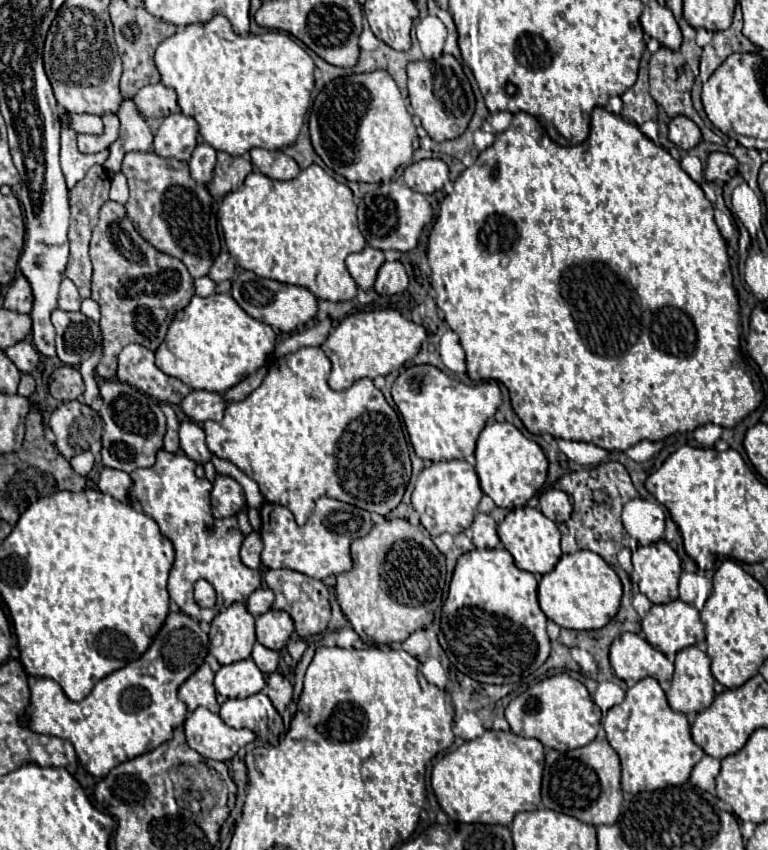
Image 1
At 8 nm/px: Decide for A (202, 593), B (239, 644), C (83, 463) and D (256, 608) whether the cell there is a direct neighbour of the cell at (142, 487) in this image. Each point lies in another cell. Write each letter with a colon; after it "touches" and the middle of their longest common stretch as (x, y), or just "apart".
A: touches (211, 586)
B: touches (227, 606)
C: apart
D: touches (252, 592)

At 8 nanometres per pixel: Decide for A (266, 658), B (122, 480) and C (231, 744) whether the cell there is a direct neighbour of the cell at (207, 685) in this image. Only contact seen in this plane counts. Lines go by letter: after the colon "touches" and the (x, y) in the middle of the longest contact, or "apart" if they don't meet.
A: apart
B: apart
C: touches (205, 708)

